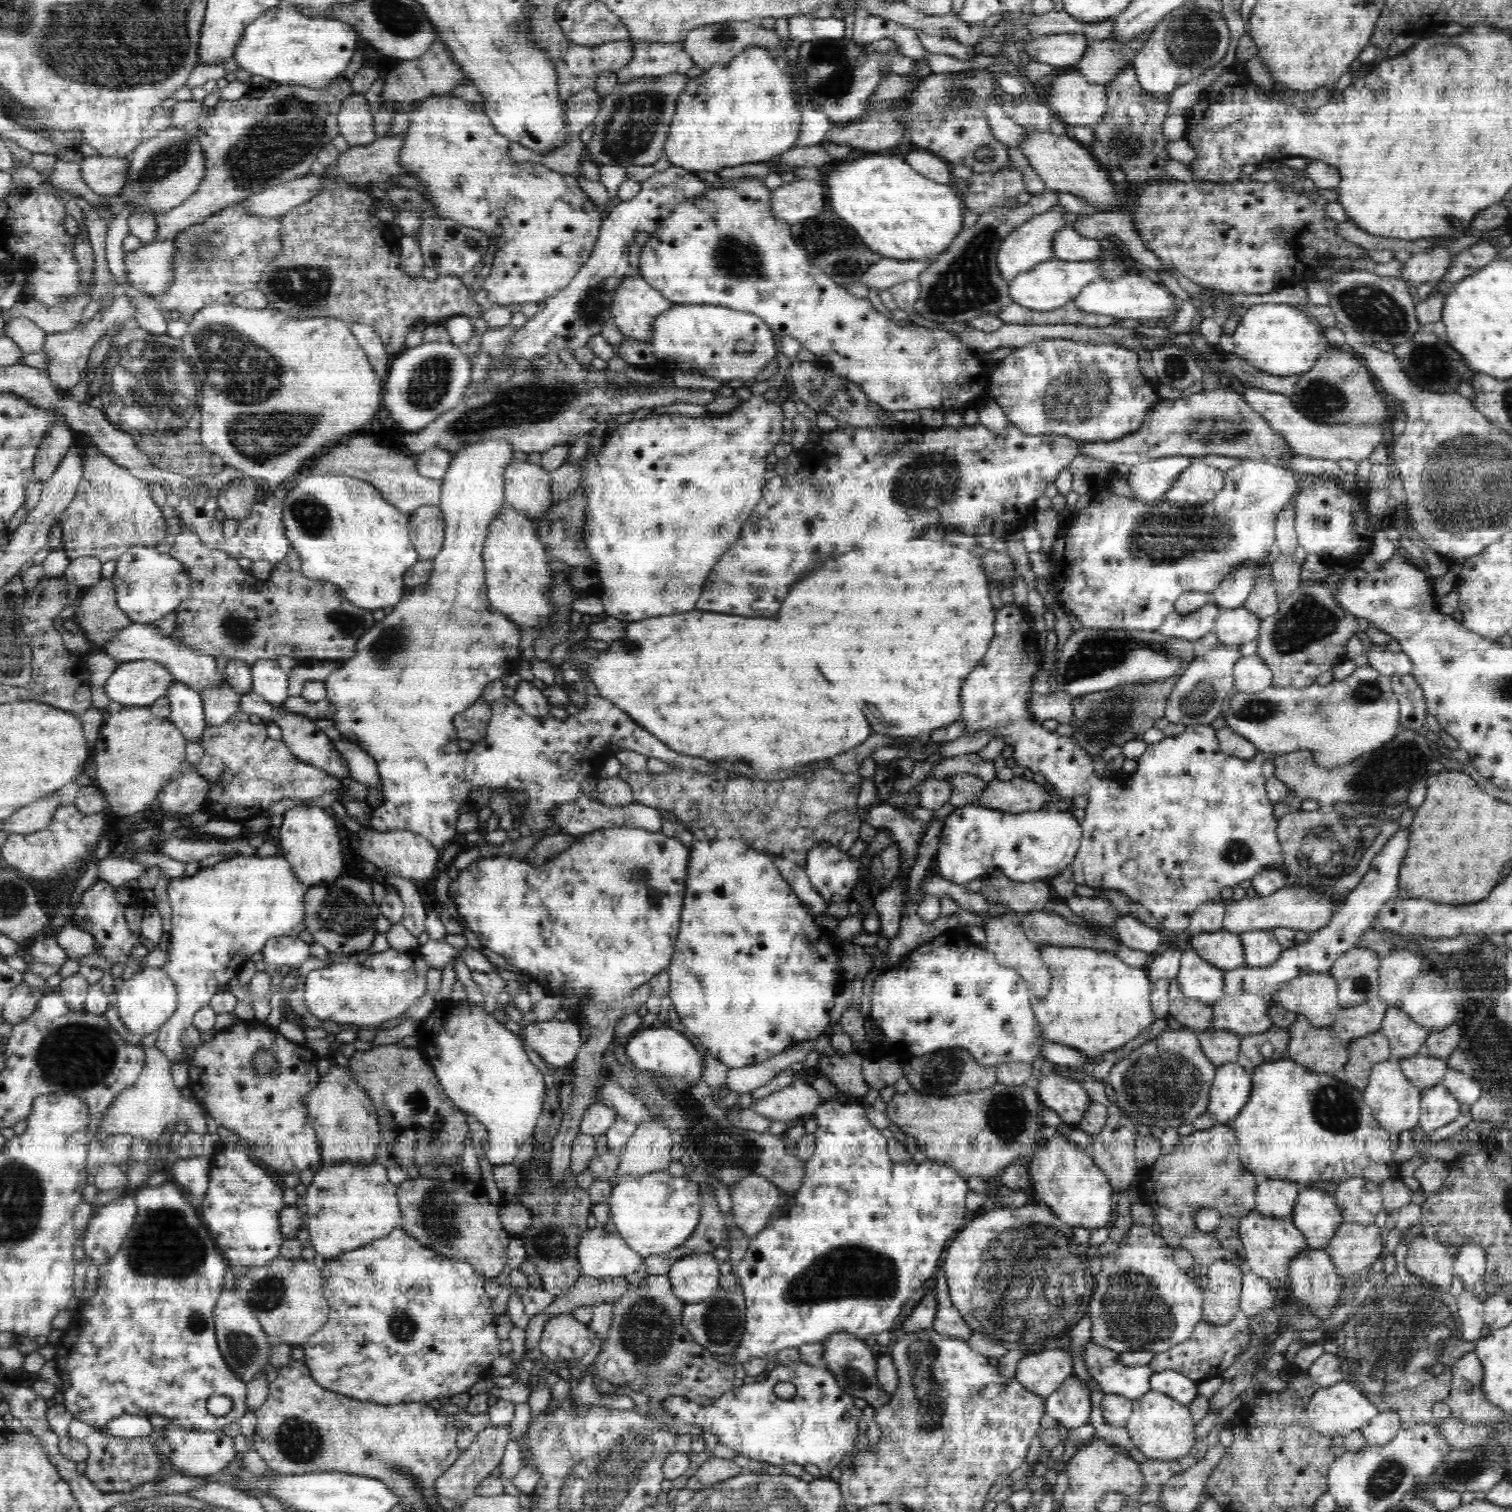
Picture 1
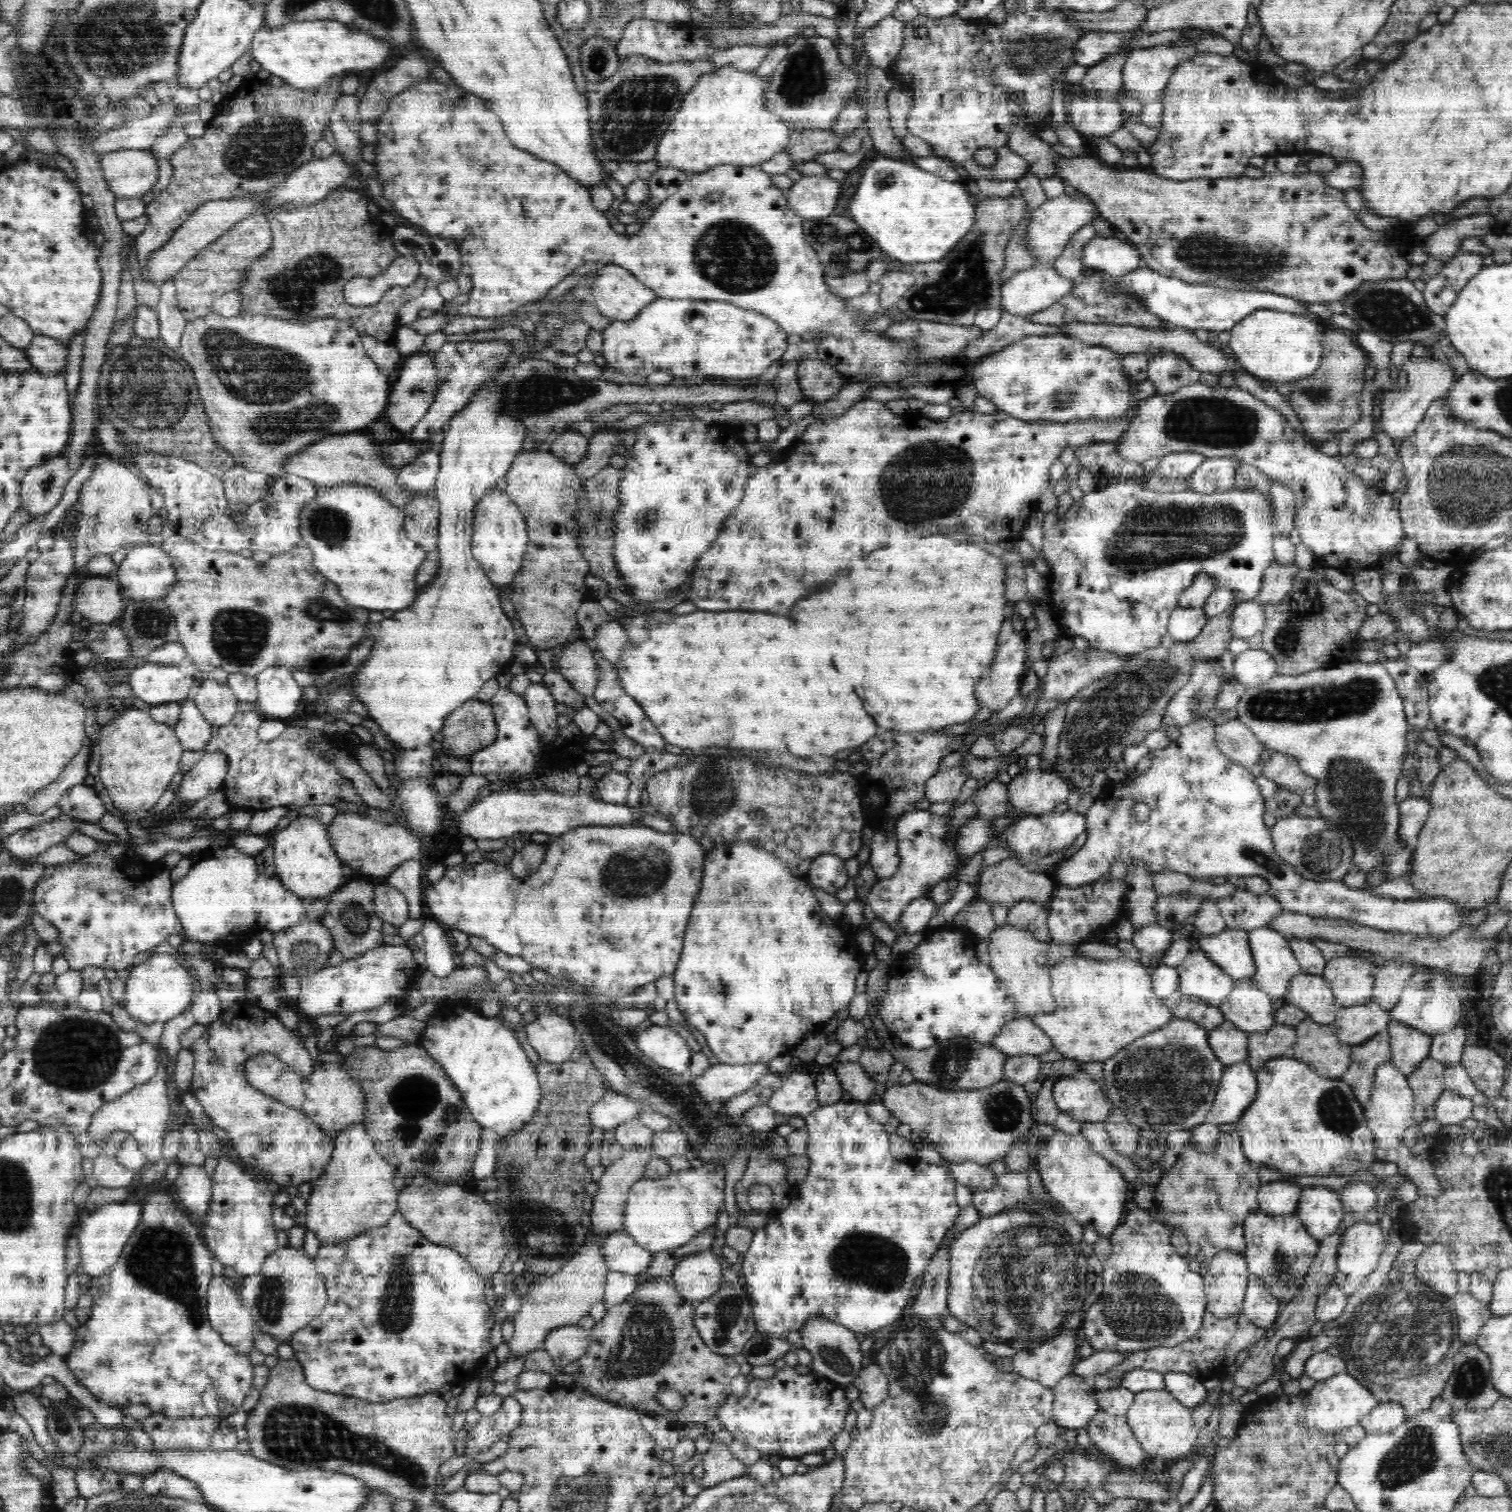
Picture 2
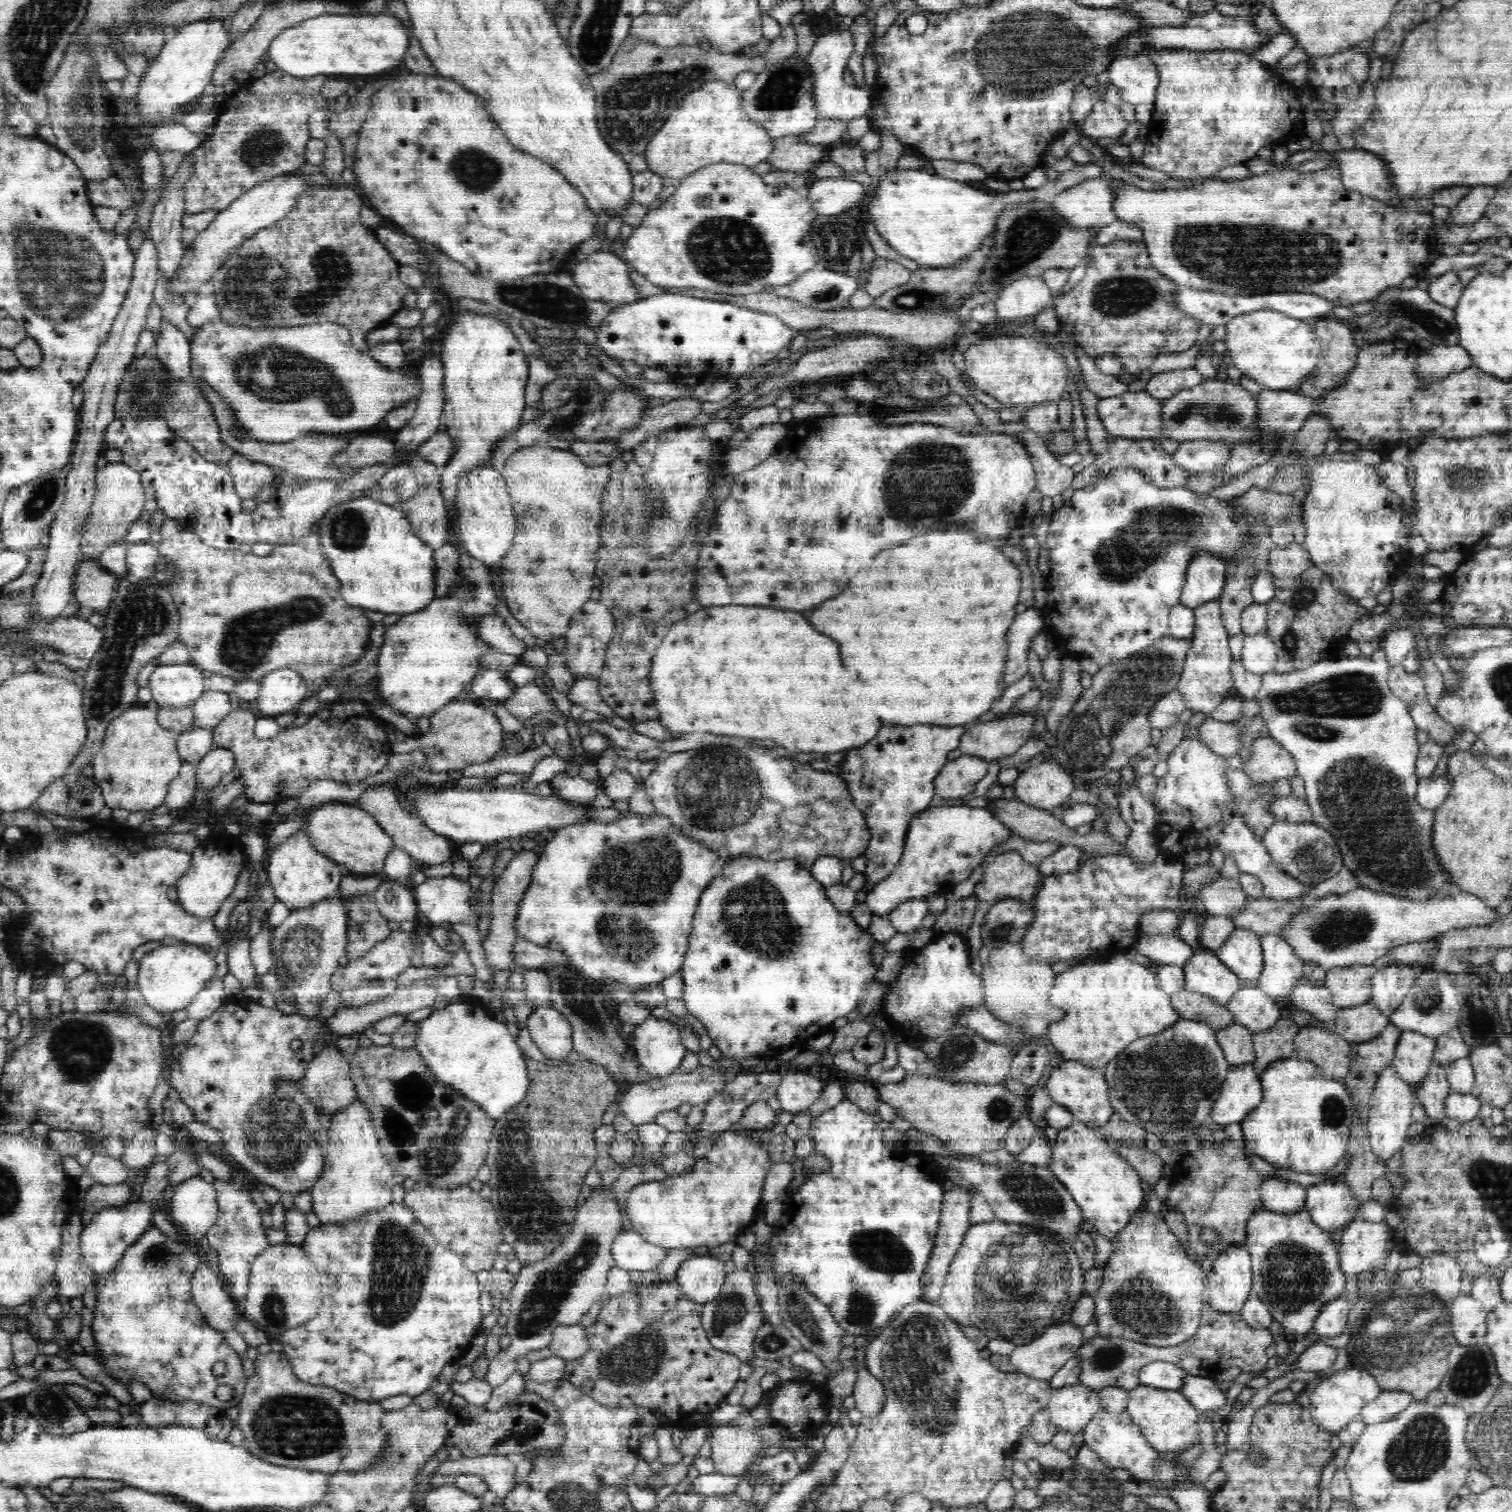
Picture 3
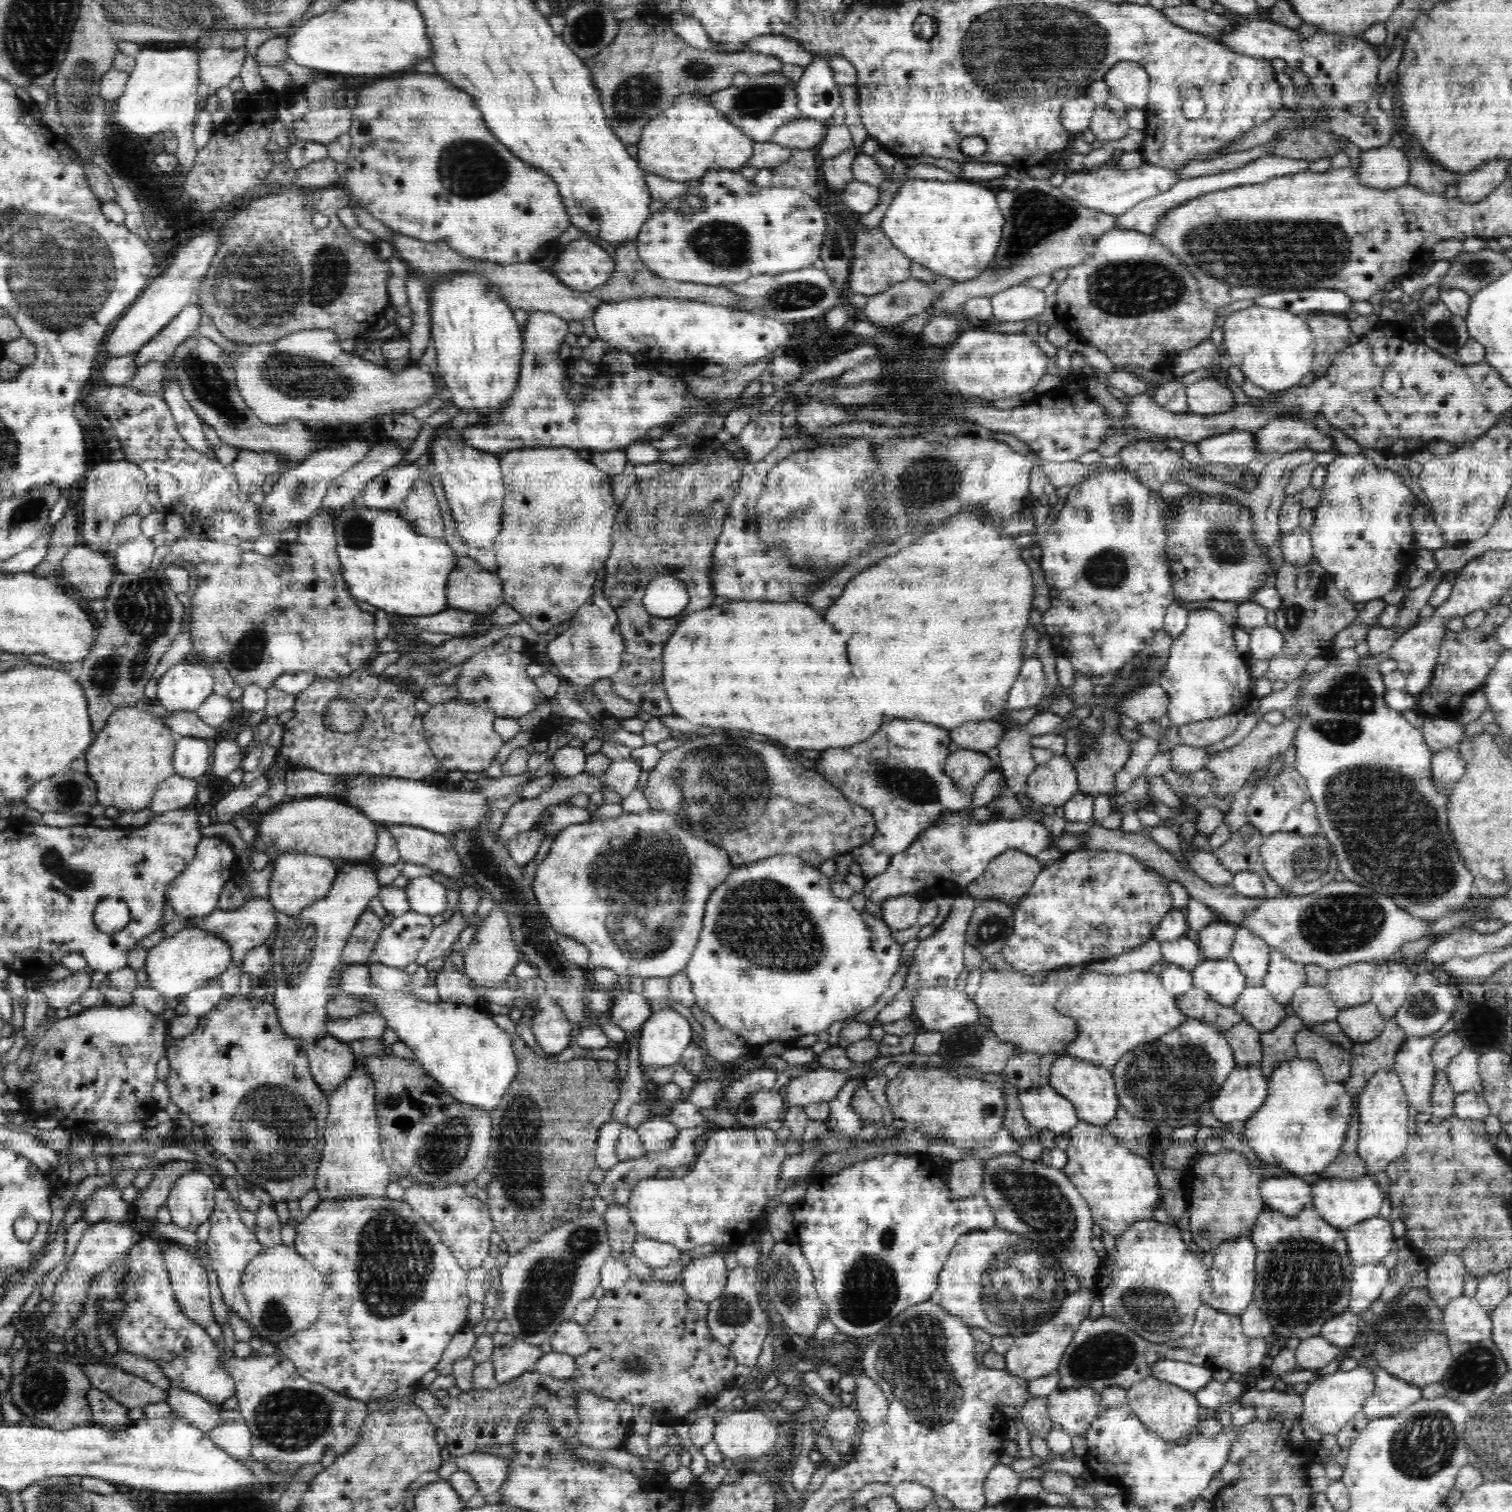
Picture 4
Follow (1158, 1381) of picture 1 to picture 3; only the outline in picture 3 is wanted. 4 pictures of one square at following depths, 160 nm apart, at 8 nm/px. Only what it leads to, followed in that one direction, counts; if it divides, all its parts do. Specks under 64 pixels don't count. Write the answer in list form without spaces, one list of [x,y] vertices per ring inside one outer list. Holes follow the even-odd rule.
[[[1186,1376],[1186,1383],[1179,1391],[1188,1397],[1200,1413],[1214,1413],[1226,1402],[1226,1392],[1218,1388],[1214,1379],[1202,1376]]]

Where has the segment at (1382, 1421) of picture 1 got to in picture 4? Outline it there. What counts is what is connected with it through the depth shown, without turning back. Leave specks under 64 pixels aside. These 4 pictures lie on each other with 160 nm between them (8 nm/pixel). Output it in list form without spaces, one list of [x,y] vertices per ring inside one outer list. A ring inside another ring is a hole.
[[[1369,1362],[1369,1366],[1372,1366],[1372,1371],[1376,1375],[1376,1394],[1366,1399],[1363,1406],[1364,1414],[1371,1420],[1382,1416],[1394,1416],[1399,1412],[1402,1412],[1407,1406],[1418,1402],[1423,1398],[1423,1387],[1416,1386],[1415,1384],[1408,1384],[1403,1380],[1398,1380],[1396,1376],[1393,1376],[1387,1370],[1380,1368],[1377,1365],[1373,1365]]]

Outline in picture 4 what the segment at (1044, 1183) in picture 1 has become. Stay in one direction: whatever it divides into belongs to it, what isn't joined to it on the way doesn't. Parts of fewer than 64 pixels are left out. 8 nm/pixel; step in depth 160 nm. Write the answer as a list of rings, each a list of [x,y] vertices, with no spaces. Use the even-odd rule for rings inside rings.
[[[1079,1120],[1067,1133],[1069,1146],[1065,1151],[1068,1153],[1068,1163],[1062,1171],[1074,1183],[1080,1196],[1086,1199],[1094,1222],[1116,1237],[1137,1220],[1152,1218],[1160,1202],[1153,1166],[1124,1146],[1105,1125]]]

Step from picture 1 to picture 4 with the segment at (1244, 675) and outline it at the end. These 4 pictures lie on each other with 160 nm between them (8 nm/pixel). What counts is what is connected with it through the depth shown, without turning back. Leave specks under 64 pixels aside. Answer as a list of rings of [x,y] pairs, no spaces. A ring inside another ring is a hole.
[[[1262,626],[1249,633],[1249,652],[1256,660],[1272,660],[1282,652],[1283,634],[1276,626]]]

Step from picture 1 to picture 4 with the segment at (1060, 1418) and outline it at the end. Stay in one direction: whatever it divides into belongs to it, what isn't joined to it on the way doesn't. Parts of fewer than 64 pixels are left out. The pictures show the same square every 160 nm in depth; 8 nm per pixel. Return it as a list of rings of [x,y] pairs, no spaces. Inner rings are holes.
[[[1090,1387],[1058,1389],[1047,1396],[1050,1420],[1072,1437],[1085,1434],[1101,1409],[1100,1393]]]

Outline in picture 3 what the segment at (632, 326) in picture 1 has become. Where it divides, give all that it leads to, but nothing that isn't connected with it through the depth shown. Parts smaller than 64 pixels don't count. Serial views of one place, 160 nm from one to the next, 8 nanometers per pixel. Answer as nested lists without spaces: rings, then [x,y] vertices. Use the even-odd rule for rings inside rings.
[[[606,249],[578,264],[573,282],[586,298],[609,302],[613,309],[644,298],[632,283],[628,264]]]

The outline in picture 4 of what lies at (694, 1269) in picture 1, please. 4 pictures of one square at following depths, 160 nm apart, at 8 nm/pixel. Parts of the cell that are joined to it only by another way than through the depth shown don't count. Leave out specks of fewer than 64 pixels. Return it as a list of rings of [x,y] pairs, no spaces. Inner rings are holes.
[[[720,1249],[711,1256],[692,1259],[685,1266],[680,1281],[694,1300],[710,1303],[722,1296],[729,1273],[724,1254],[725,1250]]]

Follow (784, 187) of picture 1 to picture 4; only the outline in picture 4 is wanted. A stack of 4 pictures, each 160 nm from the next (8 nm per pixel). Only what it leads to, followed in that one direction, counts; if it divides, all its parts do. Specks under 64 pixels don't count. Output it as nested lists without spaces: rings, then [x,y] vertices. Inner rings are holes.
[[[856,180],[846,184],[838,192],[839,202],[847,206],[846,212],[860,215],[870,212],[879,204],[879,197],[880,192],[876,186]]]

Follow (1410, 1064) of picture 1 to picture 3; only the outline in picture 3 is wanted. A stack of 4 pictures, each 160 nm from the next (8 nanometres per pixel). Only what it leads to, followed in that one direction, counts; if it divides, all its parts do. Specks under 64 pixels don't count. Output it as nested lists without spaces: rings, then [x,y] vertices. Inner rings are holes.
[[[1434,1060],[1425,1080],[1418,1087],[1414,1087],[1413,1091],[1417,1092],[1422,1109],[1426,1110],[1426,1114],[1430,1118],[1439,1122],[1445,1117],[1444,1108],[1446,1098],[1450,1094],[1450,1085],[1443,1065]]]

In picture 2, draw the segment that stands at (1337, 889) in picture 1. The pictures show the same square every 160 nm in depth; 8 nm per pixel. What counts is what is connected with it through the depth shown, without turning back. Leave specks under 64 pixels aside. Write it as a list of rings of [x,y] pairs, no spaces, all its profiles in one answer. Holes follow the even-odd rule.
[[[1247,889],[1236,890],[1232,896],[1222,898],[1222,900],[1216,901],[1216,904],[1220,909],[1220,913],[1222,913],[1227,928],[1245,929],[1246,931],[1266,927],[1266,924],[1270,924],[1276,916],[1280,916],[1283,911],[1286,911],[1283,910],[1280,902],[1268,892],[1265,895],[1255,895]]]

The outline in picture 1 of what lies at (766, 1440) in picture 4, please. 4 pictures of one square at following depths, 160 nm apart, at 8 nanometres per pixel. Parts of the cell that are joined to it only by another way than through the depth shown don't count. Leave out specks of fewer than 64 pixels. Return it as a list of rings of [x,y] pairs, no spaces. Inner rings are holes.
[[[710,1456],[710,1458],[702,1465],[702,1467],[692,1476],[688,1478],[686,1489],[692,1491],[701,1491],[718,1483],[726,1481],[731,1477],[742,1474],[744,1471],[734,1460],[723,1460]]]

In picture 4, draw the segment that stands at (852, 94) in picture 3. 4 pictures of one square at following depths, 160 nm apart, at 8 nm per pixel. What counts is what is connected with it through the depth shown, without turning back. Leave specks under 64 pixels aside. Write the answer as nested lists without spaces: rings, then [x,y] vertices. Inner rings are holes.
[[[816,57],[804,68],[804,74],[796,84],[798,93],[798,109],[802,118],[818,119],[827,123],[832,121],[836,110],[842,104],[842,95],[834,72],[830,66],[832,59],[816,59]]]

